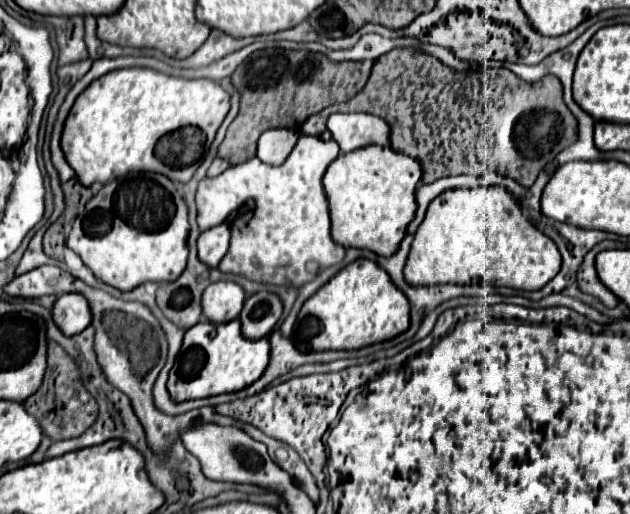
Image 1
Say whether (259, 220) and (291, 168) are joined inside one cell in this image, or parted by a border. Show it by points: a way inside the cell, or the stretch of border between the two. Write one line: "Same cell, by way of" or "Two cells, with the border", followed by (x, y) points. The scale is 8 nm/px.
Same cell, by way of (278, 200)

